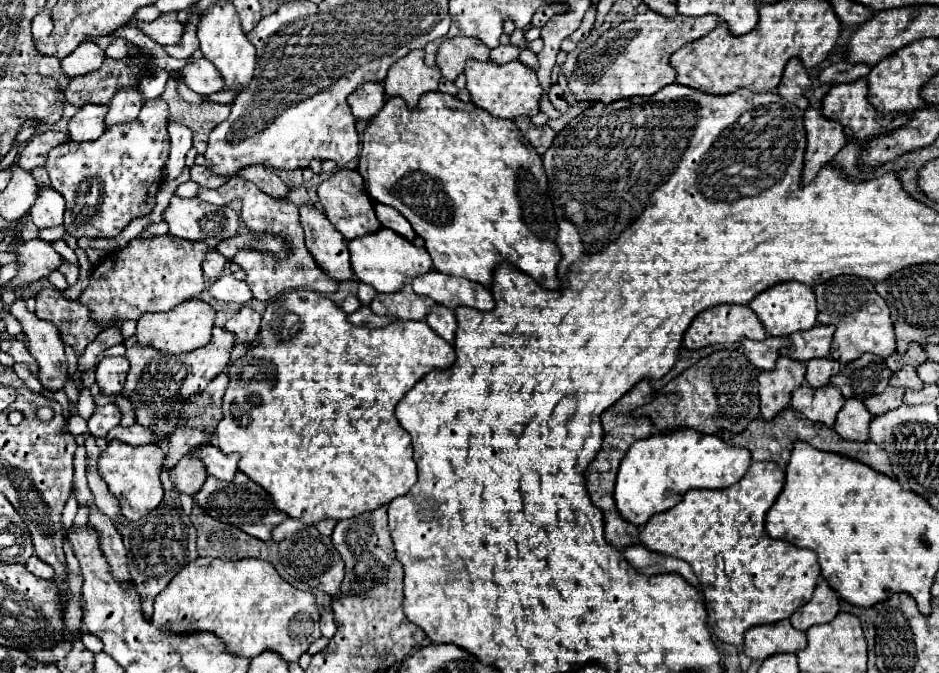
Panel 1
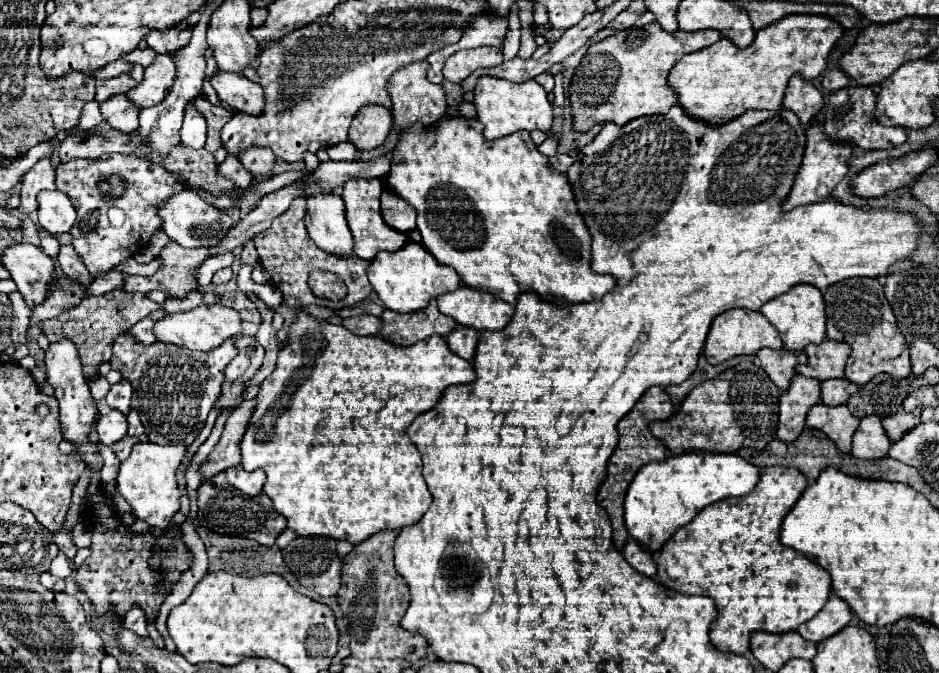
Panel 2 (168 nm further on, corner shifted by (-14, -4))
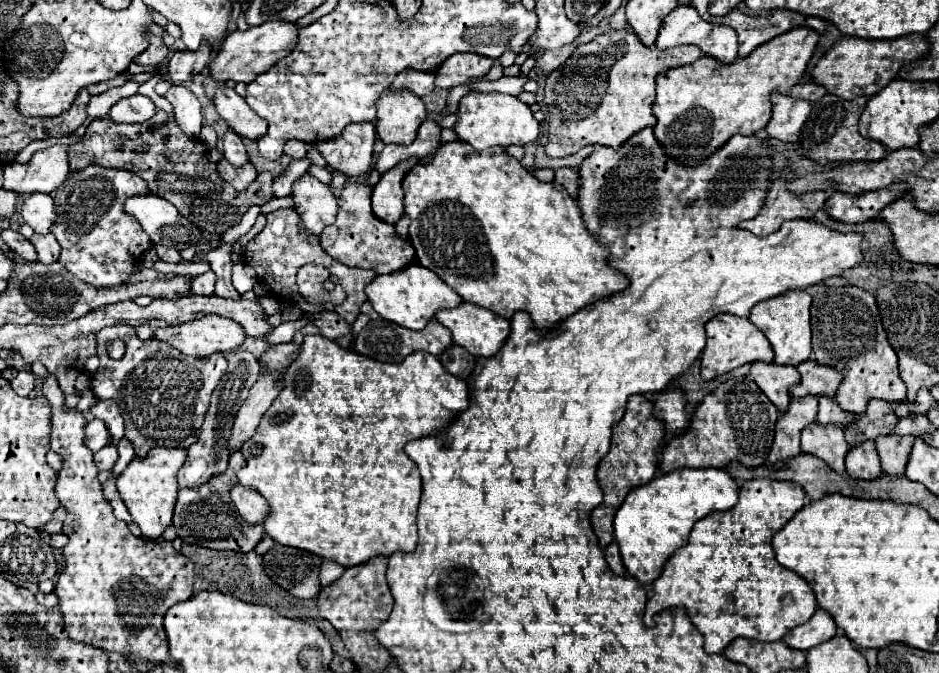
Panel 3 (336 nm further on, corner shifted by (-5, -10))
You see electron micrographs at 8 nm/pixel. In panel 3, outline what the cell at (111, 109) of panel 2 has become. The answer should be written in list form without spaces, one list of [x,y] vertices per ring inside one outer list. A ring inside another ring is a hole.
[[[133,95],[115,103],[109,111],[109,119],[115,123],[143,123],[157,113],[155,103],[145,95]]]

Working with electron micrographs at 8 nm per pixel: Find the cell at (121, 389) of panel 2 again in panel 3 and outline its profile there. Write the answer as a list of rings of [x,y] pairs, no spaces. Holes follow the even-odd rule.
[[[97,401],[91,409],[93,417],[105,421],[107,429],[109,429],[109,435],[111,435],[111,445],[117,447],[117,443],[123,439],[123,417],[117,409],[117,403],[115,401]]]

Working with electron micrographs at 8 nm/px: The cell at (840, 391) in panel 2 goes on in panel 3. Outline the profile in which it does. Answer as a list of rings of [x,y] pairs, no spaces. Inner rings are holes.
[[[819,397],[819,415],[817,415],[817,423],[819,425],[837,425],[841,429],[845,429],[849,423],[853,423],[853,415],[847,411],[841,411],[841,407],[837,405],[835,399],[829,397]]]

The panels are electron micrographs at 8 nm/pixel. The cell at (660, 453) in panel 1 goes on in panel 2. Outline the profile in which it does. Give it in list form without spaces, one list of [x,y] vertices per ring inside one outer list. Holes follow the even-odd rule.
[[[686,451],[682,455],[672,455],[664,461],[650,461],[636,473],[626,491],[626,529],[646,549],[656,551],[666,539],[674,535],[678,527],[690,523],[700,509],[728,497],[748,495],[754,491],[758,481],[758,467],[744,461],[736,453]]]

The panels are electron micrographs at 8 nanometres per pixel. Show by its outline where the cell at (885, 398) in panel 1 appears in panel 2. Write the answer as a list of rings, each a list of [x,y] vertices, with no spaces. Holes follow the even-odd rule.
[[[914,409],[914,411],[910,411],[910,413],[898,411],[898,413],[890,415],[890,417],[884,417],[884,419],[882,419],[882,423],[884,423],[884,429],[886,429],[886,433],[888,433],[890,441],[900,439],[900,437],[902,437],[902,433],[910,431],[912,427],[916,427],[916,425],[920,423],[920,421],[918,421],[918,417],[920,417],[920,411],[918,411],[918,409]]]

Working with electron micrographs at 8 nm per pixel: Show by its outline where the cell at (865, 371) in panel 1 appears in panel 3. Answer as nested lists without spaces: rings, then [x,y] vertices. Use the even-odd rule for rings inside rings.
[[[873,399],[869,401],[867,413],[857,417],[855,423],[845,429],[845,439],[851,447],[857,447],[865,441],[875,441],[881,435],[891,435],[897,421],[899,419],[891,411],[889,403]]]

